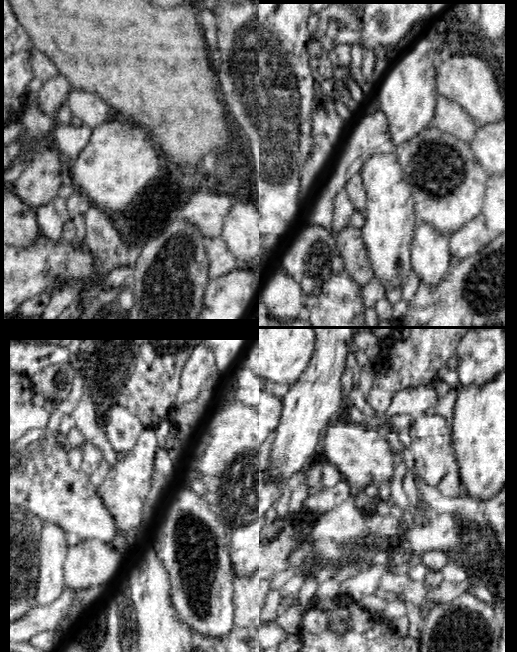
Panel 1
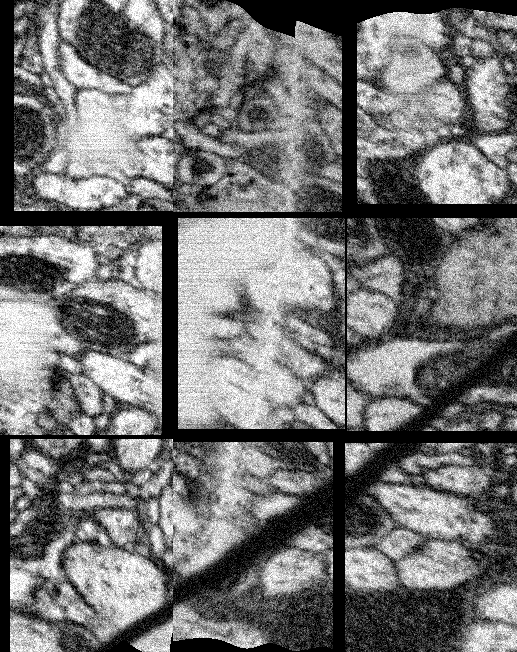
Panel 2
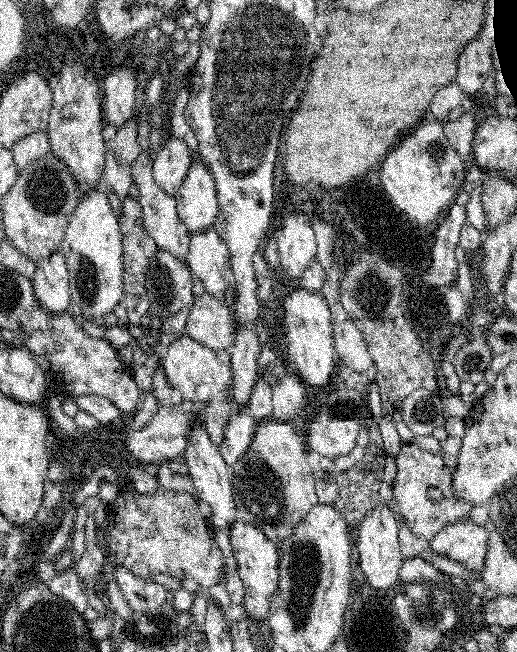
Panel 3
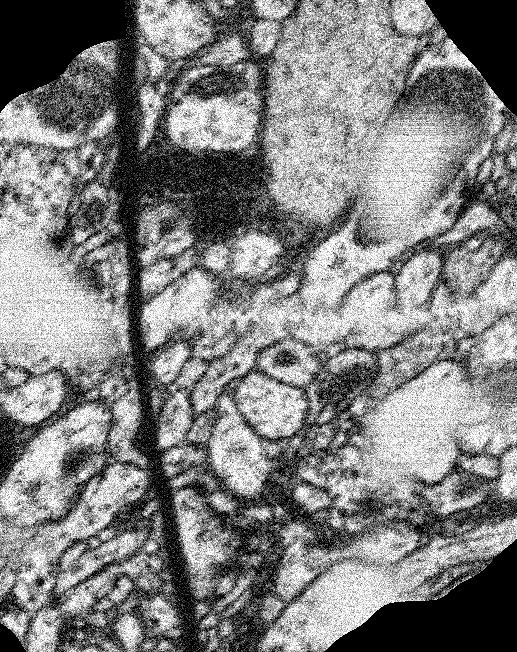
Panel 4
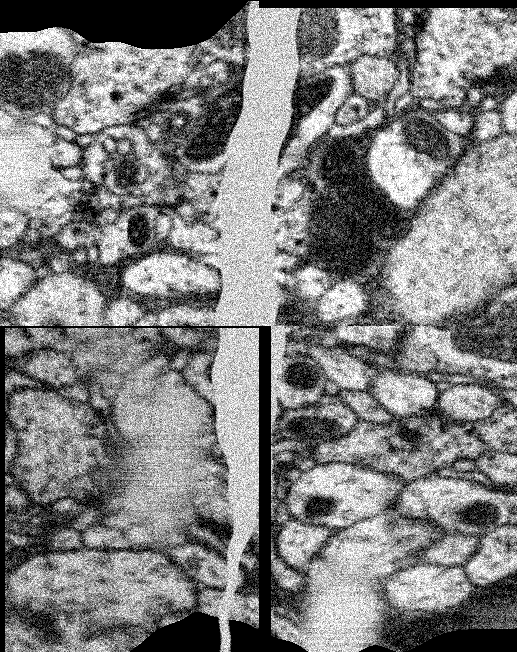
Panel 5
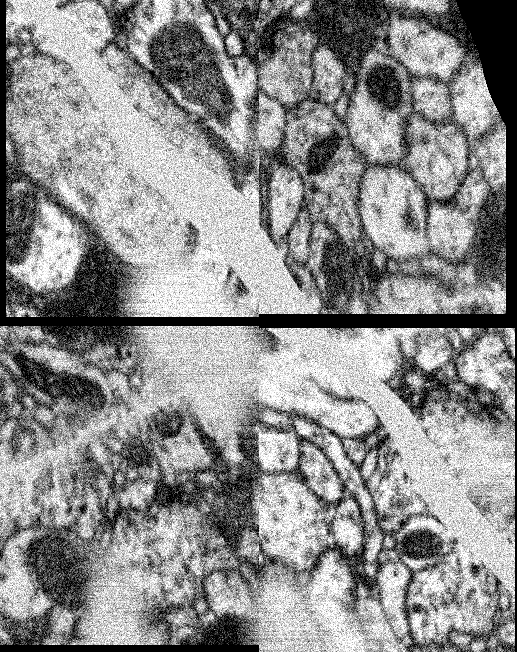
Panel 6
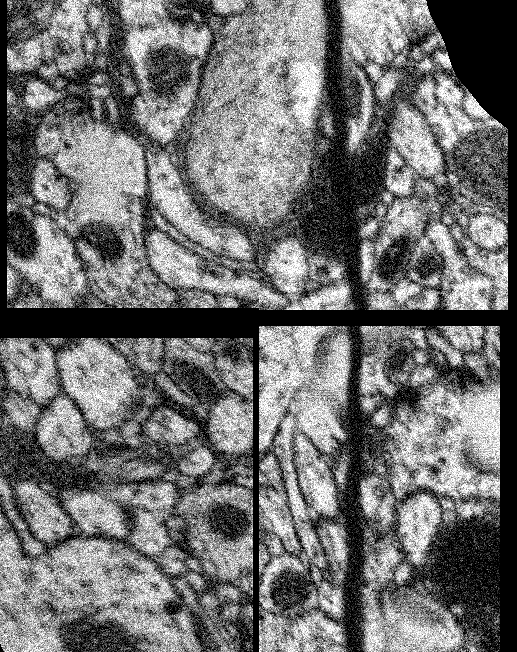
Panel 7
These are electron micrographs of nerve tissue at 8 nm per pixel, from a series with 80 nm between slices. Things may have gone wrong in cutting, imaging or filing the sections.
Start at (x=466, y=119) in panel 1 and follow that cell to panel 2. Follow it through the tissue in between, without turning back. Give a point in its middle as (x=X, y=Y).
(x=400, y=541)

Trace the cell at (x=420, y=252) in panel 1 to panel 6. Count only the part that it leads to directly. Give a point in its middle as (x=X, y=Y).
(x=451, y=233)

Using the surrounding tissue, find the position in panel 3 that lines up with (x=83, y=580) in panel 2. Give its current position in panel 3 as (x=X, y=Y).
(x=4, y=488)

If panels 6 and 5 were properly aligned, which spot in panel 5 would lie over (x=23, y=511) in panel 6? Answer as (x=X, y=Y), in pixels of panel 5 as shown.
(x=99, y=47)

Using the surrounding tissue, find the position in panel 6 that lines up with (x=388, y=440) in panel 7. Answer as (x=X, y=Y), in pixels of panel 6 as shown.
(x=207, y=523)

